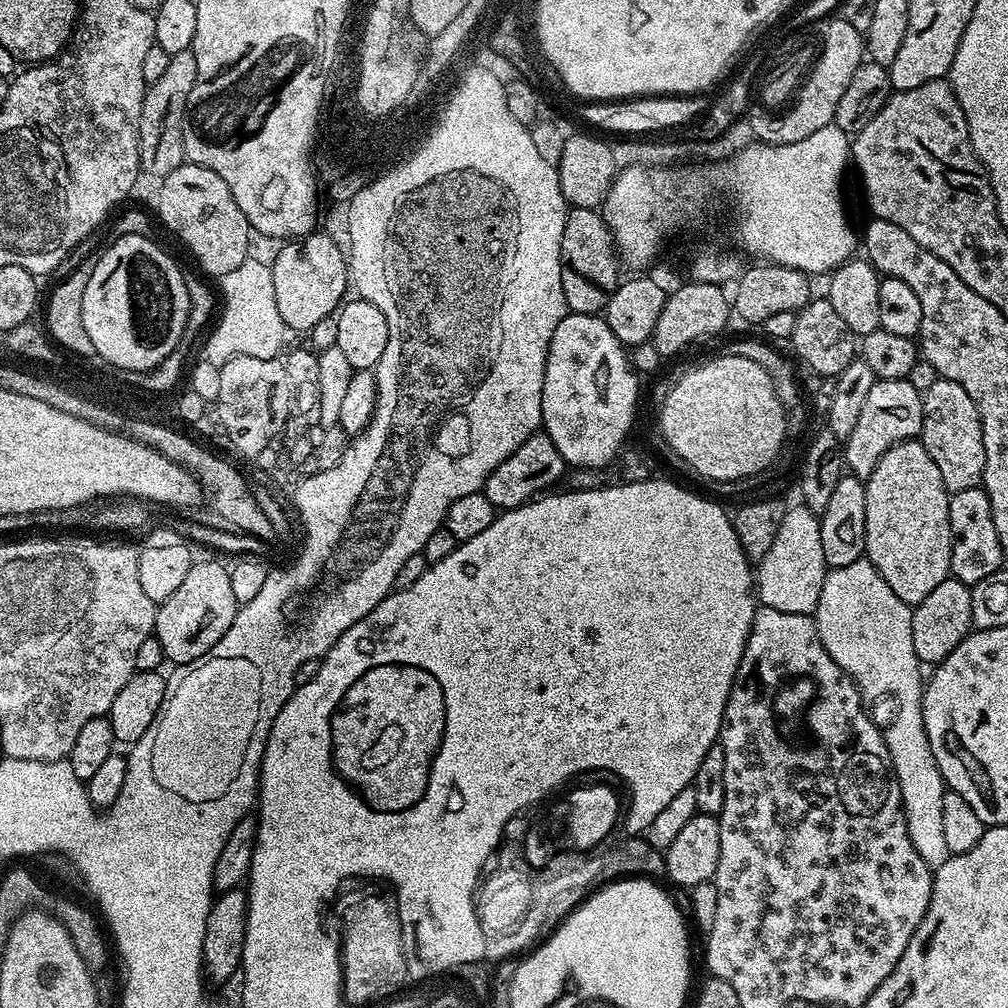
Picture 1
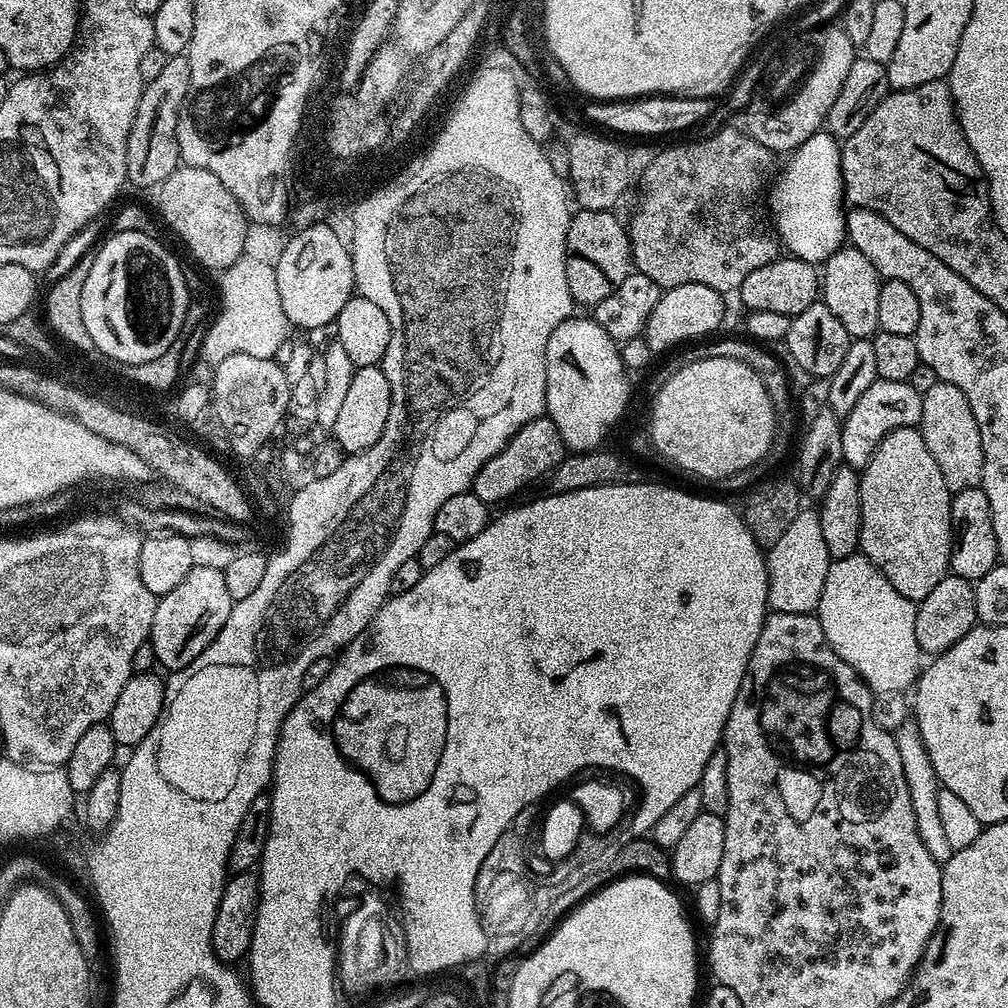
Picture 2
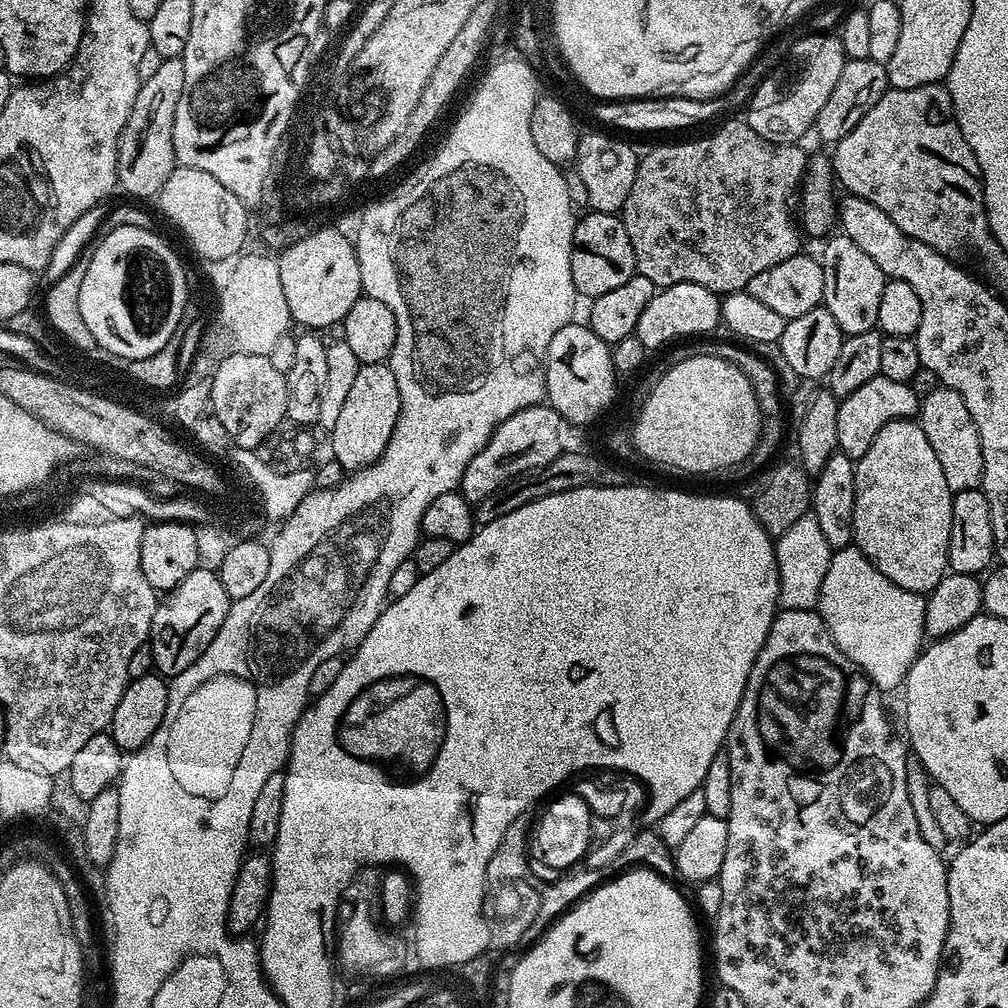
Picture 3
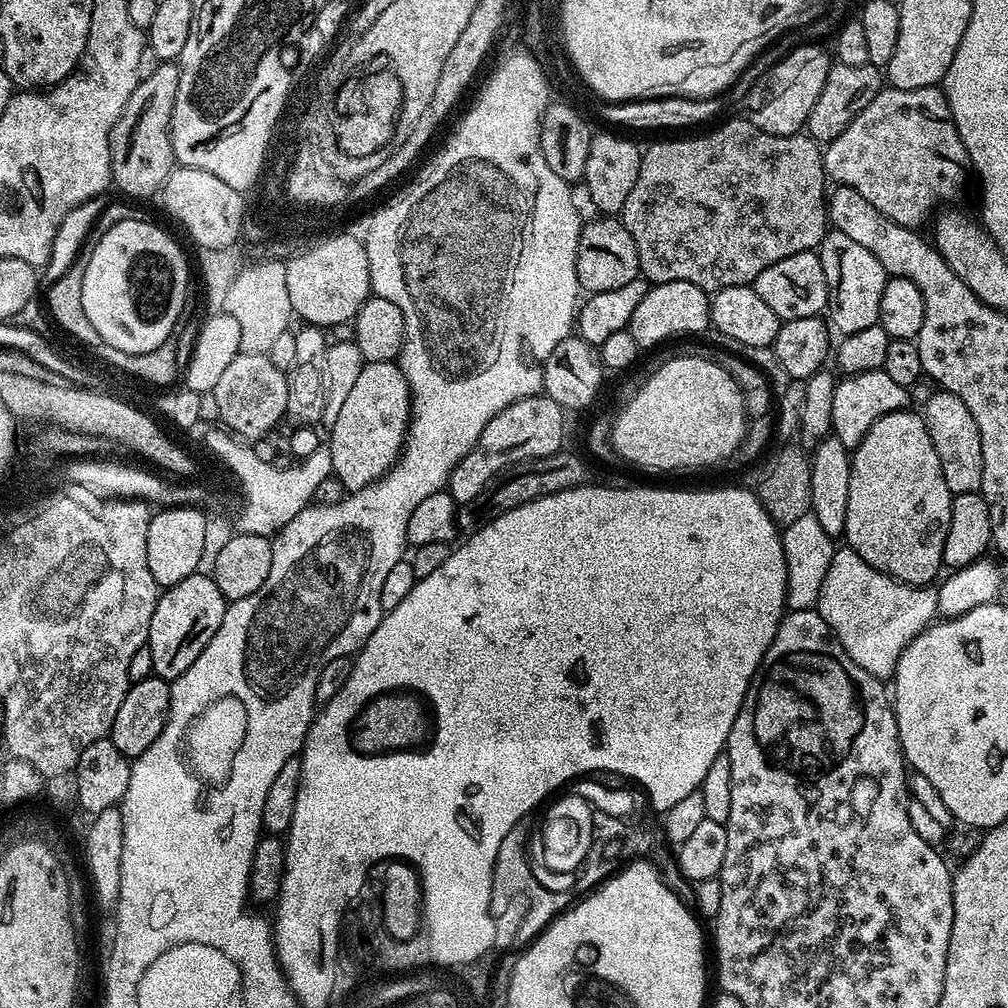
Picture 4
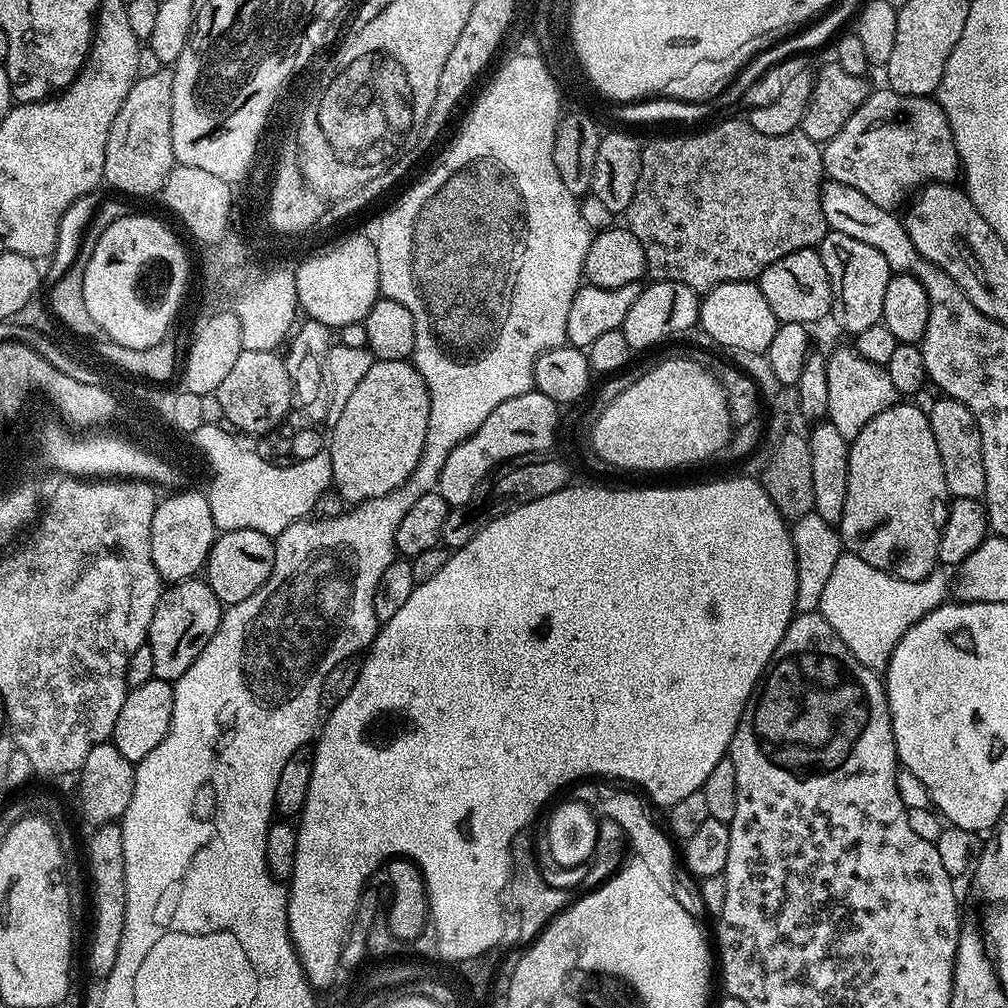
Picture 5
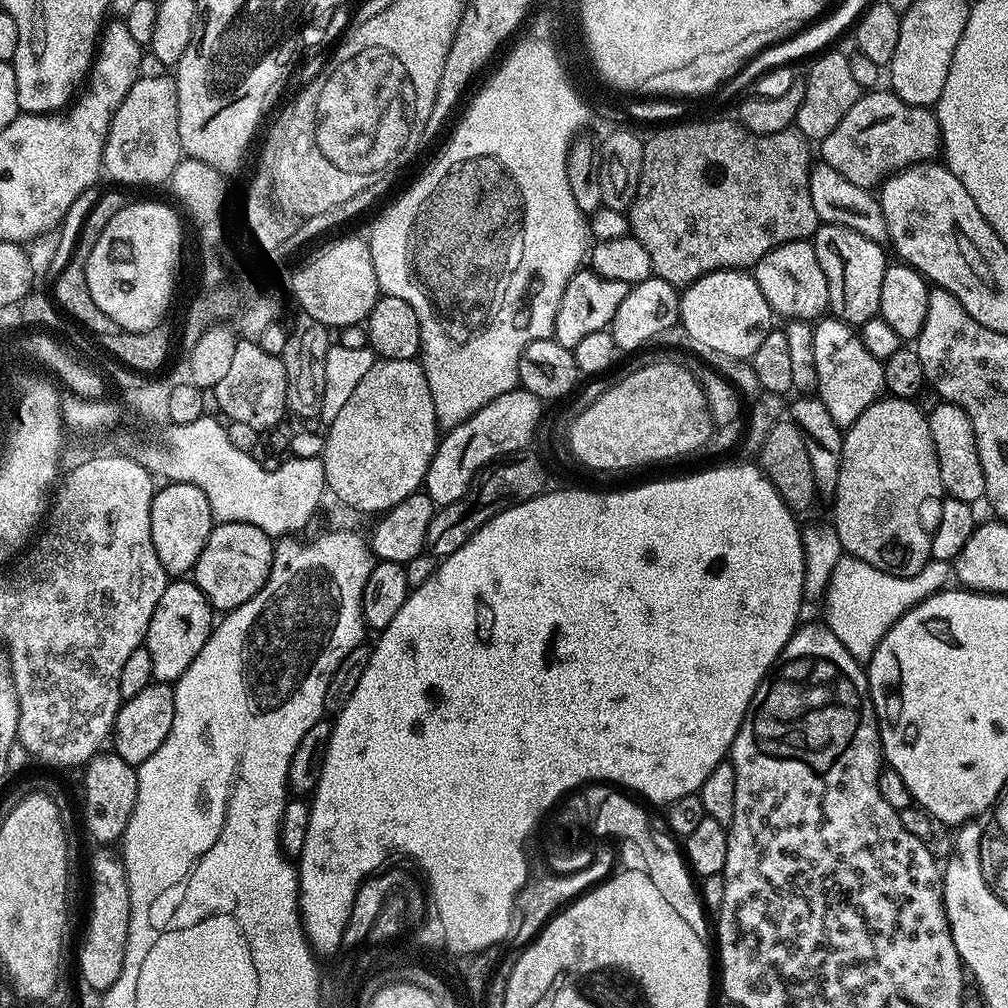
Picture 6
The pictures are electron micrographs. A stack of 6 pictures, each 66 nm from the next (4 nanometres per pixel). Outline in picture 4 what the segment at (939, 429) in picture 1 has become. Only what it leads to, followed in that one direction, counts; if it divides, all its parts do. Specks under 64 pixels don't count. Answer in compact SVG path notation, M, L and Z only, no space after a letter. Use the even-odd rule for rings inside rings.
M939 390L934 398L931 398L930 402L922 407L922 415L926 422L926 430L930 430L930 442L934 442L934 450L938 450L946 486L950 486L953 494L979 492L984 469L982 466L982 438L978 430L978 422L974 422L974 414L970 414L966 402L962 402L962 398L958 398L958 394Z

